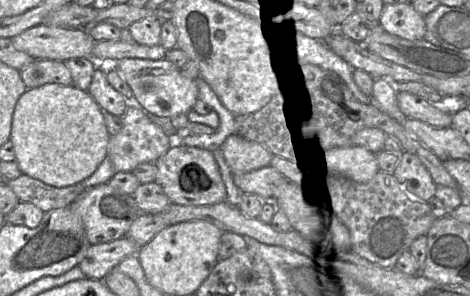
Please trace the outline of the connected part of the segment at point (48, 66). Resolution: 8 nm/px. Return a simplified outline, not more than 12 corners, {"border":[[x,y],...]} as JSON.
{"border":[[35,59],[20,71],[27,89],[69,86],[64,61]]}

